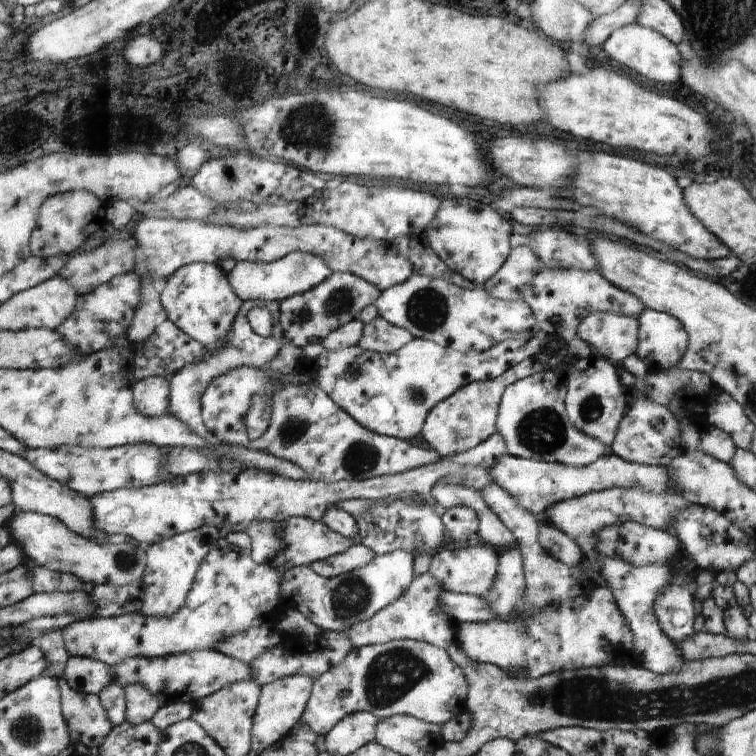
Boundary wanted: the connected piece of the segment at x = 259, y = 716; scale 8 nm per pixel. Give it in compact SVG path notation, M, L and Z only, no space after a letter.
M296 673L276 679L261 686L260 696L253 716L251 750L261 753L265 748L279 743L298 722L307 705L313 687L313 678Z

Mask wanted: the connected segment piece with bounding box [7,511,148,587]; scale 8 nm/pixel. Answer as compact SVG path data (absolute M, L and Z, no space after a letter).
M20 511L10 520L7 528L9 528L14 542L23 548L25 554L32 559L33 563L43 567L50 567L54 571L74 574L82 582L87 583L88 587L106 583L116 586L124 586L130 583L141 585L141 578L144 576L146 568L148 568L148 555L143 545L132 541L124 542L121 538L112 539L108 543L98 544L96 541L84 538L82 535L77 535L61 520L44 513Z

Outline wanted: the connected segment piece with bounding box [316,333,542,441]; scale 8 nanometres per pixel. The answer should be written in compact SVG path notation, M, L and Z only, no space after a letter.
M525 333L507 338L487 351L463 353L426 339L412 339L396 353L377 353L364 350L358 345L345 349L324 352L316 358L318 385L329 394L342 410L353 415L363 427L381 435L396 437L403 441L416 438L424 428L425 418L446 398L452 396L461 386L471 382L485 381L500 376L505 370L540 352L540 342Z

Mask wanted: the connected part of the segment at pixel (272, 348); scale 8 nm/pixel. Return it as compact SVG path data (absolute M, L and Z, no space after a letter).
M246 301L241 306L240 312L237 314L236 320L233 322L233 328L225 340L220 343L214 351L205 350L204 358L197 363L187 364L182 370L177 371L169 377L169 412L178 420L186 423L190 430L197 433L203 439L215 442L213 432L205 426L204 419L201 417L201 398L208 389L209 384L221 374L230 372L234 367L247 366L255 369L268 366L269 362L281 350L284 342L284 331L281 329L278 320L273 322L273 333L266 338L262 338L255 332L249 323L249 310L257 304L265 304L265 301Z

